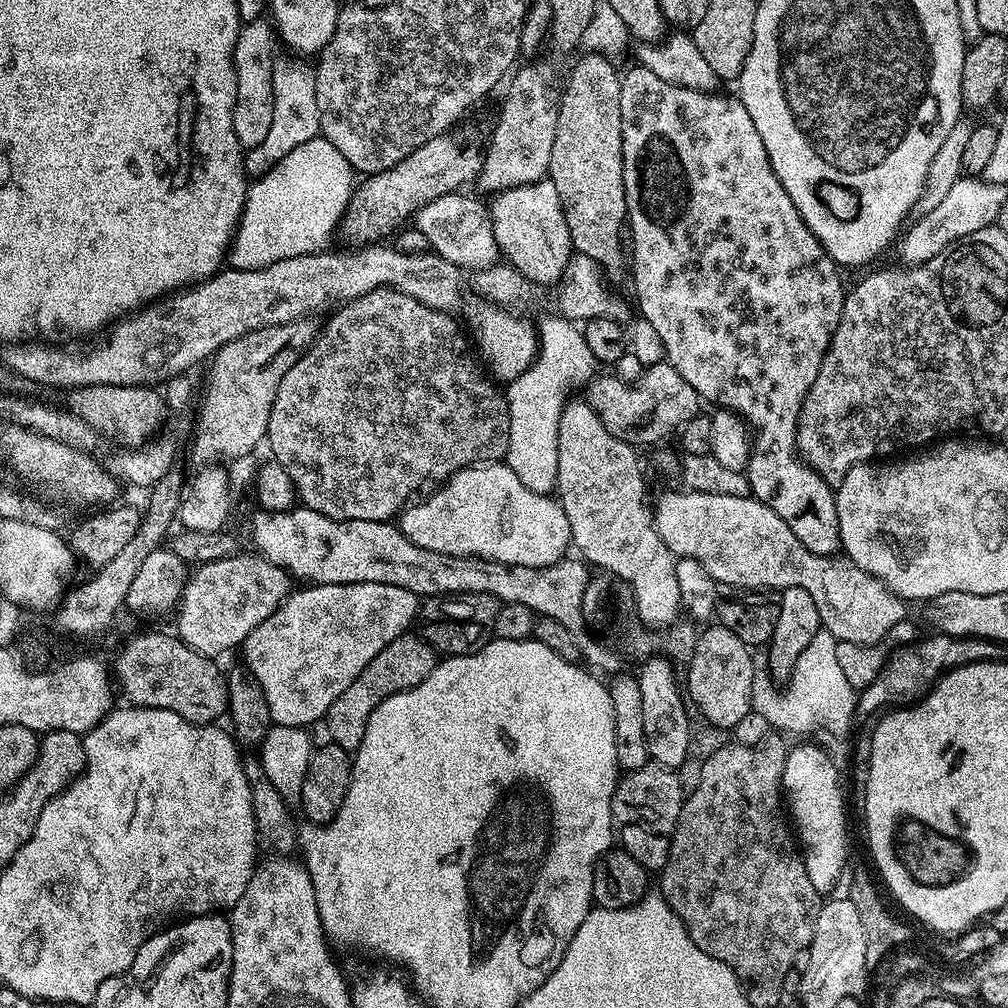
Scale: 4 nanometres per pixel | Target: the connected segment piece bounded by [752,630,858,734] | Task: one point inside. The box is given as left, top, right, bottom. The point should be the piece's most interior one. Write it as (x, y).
(818, 693)

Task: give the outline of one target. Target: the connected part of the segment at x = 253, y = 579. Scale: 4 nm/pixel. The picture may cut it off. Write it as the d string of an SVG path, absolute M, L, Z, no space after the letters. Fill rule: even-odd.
M237 554L199 565L184 582L174 609L175 635L204 656L220 658L223 652L243 645L244 639L290 594L290 577L259 554Z

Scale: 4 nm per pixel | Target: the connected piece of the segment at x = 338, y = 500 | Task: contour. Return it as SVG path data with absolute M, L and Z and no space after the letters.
M379 288L378 290L374 290L370 294L360 296L357 300L347 301L347 303L337 307L333 312L336 313L329 318L328 325L326 325L325 328L321 327L319 329L316 339L312 341L312 344L308 348L305 348L304 351L300 353L298 362L294 362L294 366L290 366L290 370L286 370L286 378L282 378L282 382L278 386L278 394L274 394L274 402L270 406L270 418L268 419L266 448L268 444L269 450L272 451L269 452L271 459L276 460L284 467L284 473L290 478L295 495L299 497L299 499L301 496L301 498L304 499L301 501L306 502L307 507L318 510L318 514L326 514L335 520L383 520L388 522L417 495L415 492L418 491L427 480L443 482L447 480L449 476L453 476L455 472L460 471L461 468L470 468L485 462L500 462L505 459L510 441L510 414L508 413L508 403L505 400L505 393L501 391L500 388L499 390L495 388L497 385L490 379L489 373L482 367L481 361L477 359L476 356L476 360L472 357L472 352L468 349L468 340L464 337L463 330L456 325L455 315L439 312L437 308L426 306L422 302L418 302L406 294L395 292L392 288Z

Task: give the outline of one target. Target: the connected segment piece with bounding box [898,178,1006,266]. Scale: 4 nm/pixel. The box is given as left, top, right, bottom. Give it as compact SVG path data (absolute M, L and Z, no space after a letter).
M961 178L950 189L950 194L934 210L921 215L908 230L899 237L900 256L905 265L924 264L955 240L966 238L983 228L993 227L1004 208L1005 185L991 184L983 178Z

